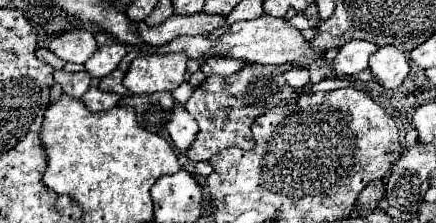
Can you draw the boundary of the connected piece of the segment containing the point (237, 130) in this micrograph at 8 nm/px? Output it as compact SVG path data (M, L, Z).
M245 64L239 74L205 78L185 104L185 110L199 124L199 134L187 150L187 158L199 162L209 160L213 154L231 146L239 146L243 150L253 148L255 142L251 124L255 122L255 118L263 116L267 110L271 110L271 106L291 106L299 98L299 94L291 86L287 86L283 78L283 70L291 68L293 66Z

